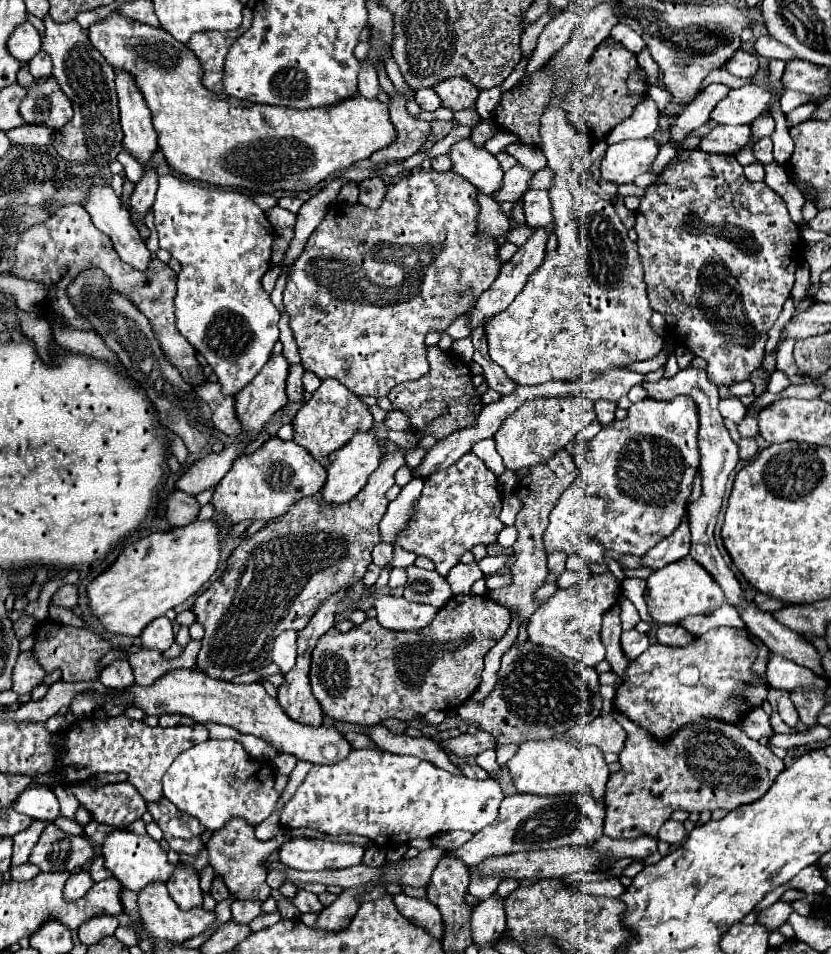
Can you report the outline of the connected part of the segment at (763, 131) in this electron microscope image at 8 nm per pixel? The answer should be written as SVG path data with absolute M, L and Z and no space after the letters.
M770 115L757 117L750 126L752 131L750 140L753 143L756 143L762 137L771 136L775 129L774 119Z

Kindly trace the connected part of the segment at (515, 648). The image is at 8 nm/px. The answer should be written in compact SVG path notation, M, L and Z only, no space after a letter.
M532 641L524 643L514 643L500 661L500 671L498 671L498 683L494 691L476 705L460 705L458 715L466 723L478 725L478 729L490 733L496 739L496 747L502 745L520 745L528 739L550 739L556 735L564 735L568 729L576 725L586 725L592 719L600 715L602 709L602 697L598 691L598 673L594 667L586 667L580 661L572 661L570 657L564 657L562 653L554 651L552 647L540 647Z

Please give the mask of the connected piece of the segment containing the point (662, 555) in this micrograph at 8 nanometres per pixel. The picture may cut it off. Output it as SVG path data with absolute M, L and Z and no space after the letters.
M688 517L682 519L678 529L664 537L654 549L650 549L644 557L644 565L652 569L662 569L668 563L680 561L690 553L690 523Z

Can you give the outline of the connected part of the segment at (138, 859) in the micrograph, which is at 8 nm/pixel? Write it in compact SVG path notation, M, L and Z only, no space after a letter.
M114 829L104 837L100 847L102 857L106 861L106 869L130 891L138 891L142 889L142 885L150 881L168 881L174 869L174 865L170 865L166 859L166 851L162 851L162 847L156 841L152 841L148 835L136 835L128 829Z

